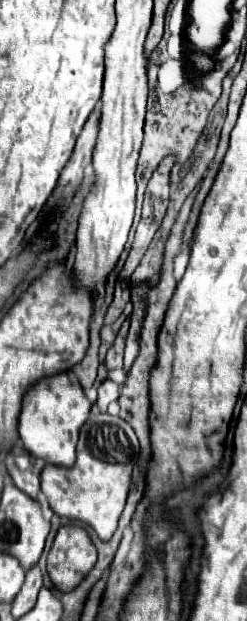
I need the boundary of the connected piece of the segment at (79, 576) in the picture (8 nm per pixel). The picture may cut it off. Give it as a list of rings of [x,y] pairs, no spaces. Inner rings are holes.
[[[61,526],[47,556],[47,572],[57,592],[71,592],[97,562],[89,534],[79,526]]]

